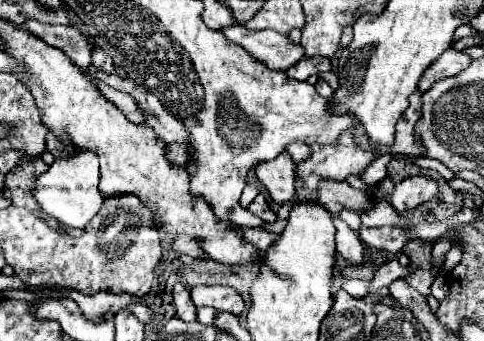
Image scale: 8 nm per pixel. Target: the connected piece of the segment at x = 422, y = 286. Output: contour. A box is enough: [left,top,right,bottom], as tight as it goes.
[408,269,434,295]

